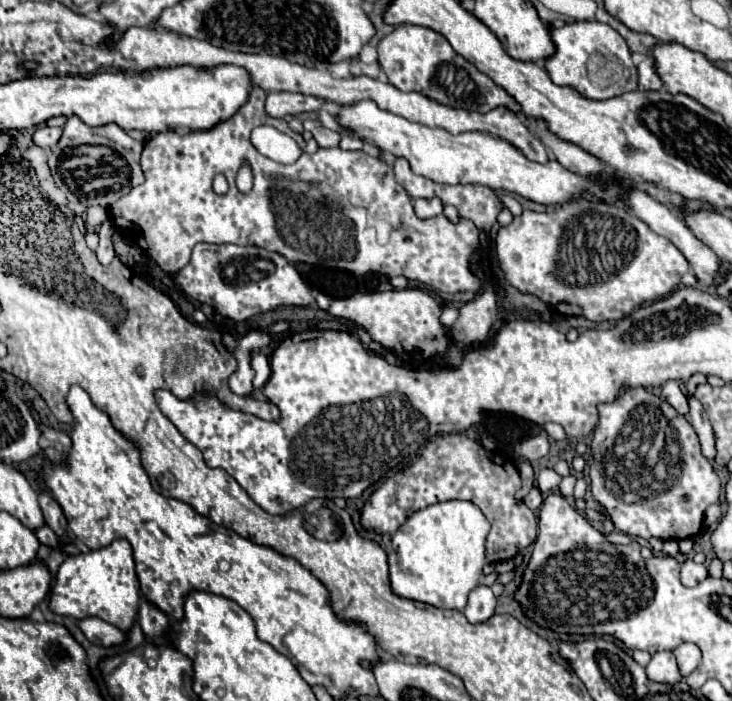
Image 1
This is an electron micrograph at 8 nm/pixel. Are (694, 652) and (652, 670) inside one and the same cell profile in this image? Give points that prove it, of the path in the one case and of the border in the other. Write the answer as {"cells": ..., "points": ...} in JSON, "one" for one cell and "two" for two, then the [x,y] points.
{"cells":"two","points":[[672,651],[675,655],[679,670],[681,671],[681,674],[685,677]]}

